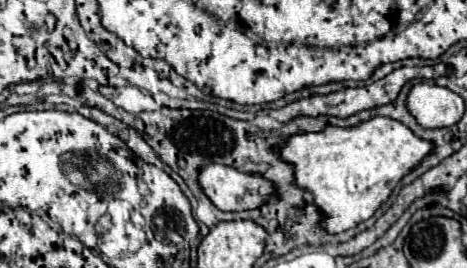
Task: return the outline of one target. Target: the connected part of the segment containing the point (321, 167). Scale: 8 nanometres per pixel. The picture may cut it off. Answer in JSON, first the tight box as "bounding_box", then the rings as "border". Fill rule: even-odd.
{"bounding_box":[280,116,432,234],"border":[[[374,116],[366,122],[358,122],[352,128],[328,124],[324,130],[314,134],[294,134],[286,140],[286,146],[282,146],[280,158],[282,162],[290,162],[294,166],[294,184],[308,192],[312,196],[312,204],[320,210],[322,218],[318,226],[328,234],[340,234],[368,220],[382,206],[382,202],[388,200],[390,192],[402,180],[402,176],[408,174],[416,164],[420,164],[420,160],[430,150],[432,144],[414,136],[412,130],[406,128],[402,122],[384,116]]]}

